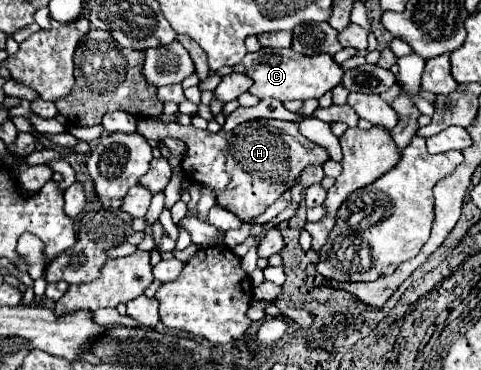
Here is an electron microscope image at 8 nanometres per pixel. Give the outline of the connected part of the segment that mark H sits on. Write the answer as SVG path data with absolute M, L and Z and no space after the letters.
M141 119L139 133L149 141L163 141L165 137L185 141L187 157L181 163L183 171L191 177L191 181L213 189L217 195L217 205L235 213L241 221L259 217L295 185L297 177L307 165L319 165L329 159L327 149L301 135L295 121L253 119L237 125L231 133L209 133L199 131L193 125L181 127L177 123Z

